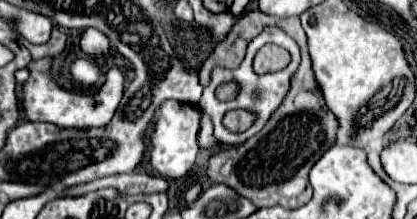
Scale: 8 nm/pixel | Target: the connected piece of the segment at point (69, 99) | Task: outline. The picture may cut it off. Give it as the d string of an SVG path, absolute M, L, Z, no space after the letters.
M43 57L27 65L29 79L23 83L23 99L21 99L23 101L21 109L27 121L53 123L59 129L87 129L87 127L105 127L107 121L113 119L115 109L123 95L123 73L117 67L111 67L107 71L101 89L91 94L73 93L59 87L51 75L51 67L53 67L53 57Z

